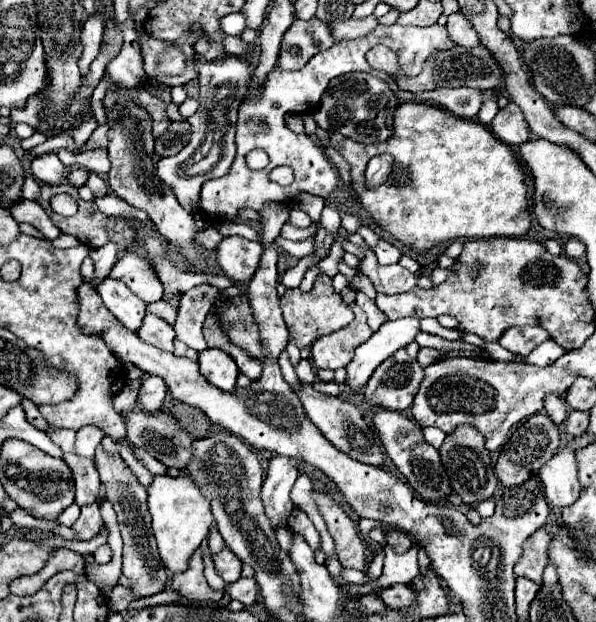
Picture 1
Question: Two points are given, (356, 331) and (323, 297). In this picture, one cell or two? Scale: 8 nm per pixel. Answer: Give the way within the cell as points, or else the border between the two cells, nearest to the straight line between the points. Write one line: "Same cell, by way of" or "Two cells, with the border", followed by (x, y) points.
Two cells, with the border (311, 346), (319, 338), (337, 332), (337, 330), (341, 330), (341, 328), (350, 324), (354, 320), (353, 312)

